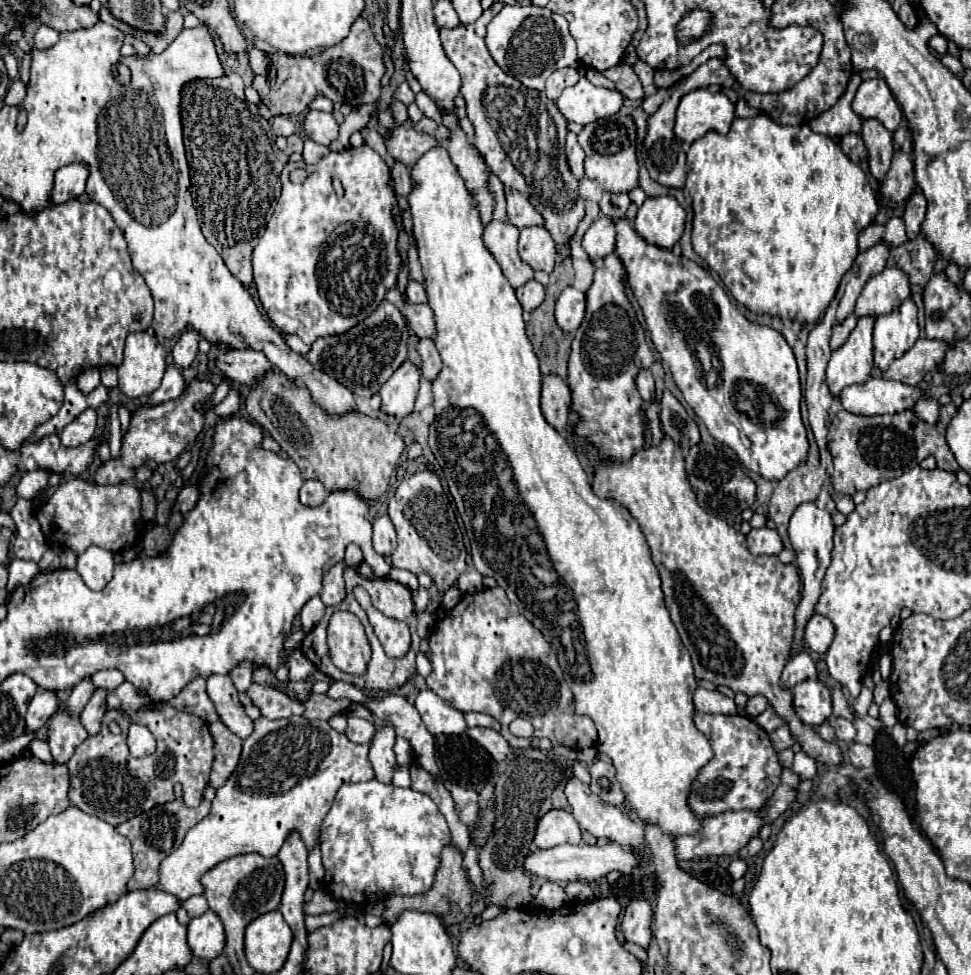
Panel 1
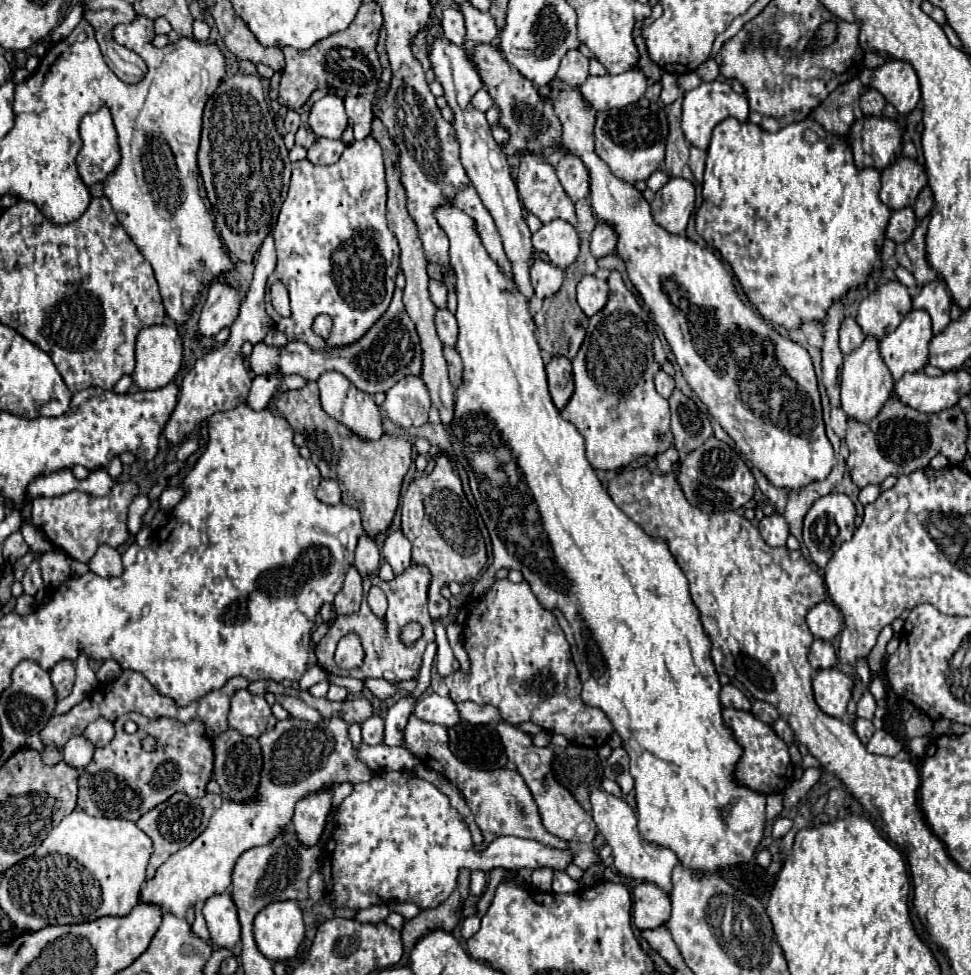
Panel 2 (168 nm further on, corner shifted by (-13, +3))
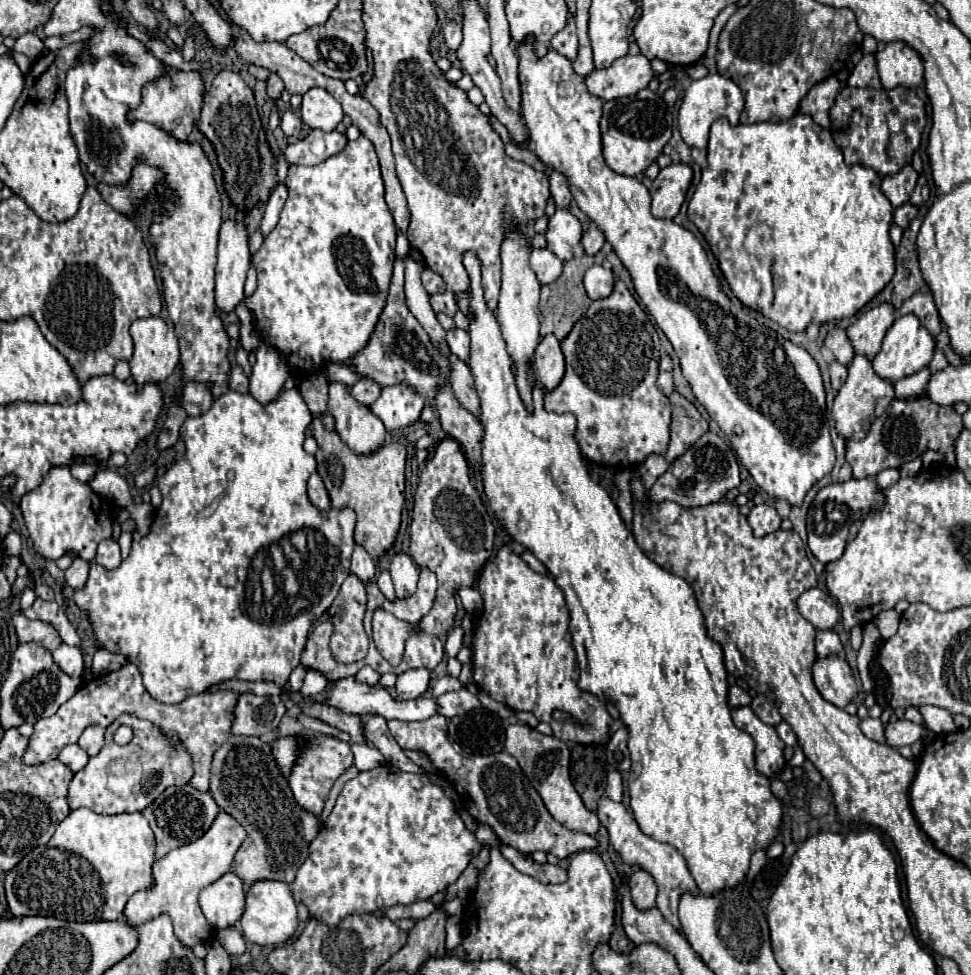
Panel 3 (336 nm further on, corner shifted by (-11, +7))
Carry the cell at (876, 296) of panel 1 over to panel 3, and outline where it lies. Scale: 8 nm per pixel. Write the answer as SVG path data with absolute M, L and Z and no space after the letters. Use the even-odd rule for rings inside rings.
M889 303L861 313L857 321L847 327L847 337L855 353L873 359L879 353L881 341L887 329L893 325L893 321L893 307Z

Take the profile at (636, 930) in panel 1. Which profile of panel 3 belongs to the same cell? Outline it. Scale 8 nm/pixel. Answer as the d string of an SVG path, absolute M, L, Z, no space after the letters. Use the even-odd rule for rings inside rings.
M637 869L631 877L629 877L629 887L631 887L631 897L633 903L639 909L651 909L655 907L655 895L657 895L657 885L655 879L651 877L651 873Z

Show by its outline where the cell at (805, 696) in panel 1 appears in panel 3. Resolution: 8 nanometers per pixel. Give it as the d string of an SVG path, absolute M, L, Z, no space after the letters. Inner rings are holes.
M839 655L823 657L823 659L815 661L813 681L815 681L815 687L819 689L819 693L823 695L823 699L827 699L829 703L833 703L841 709L859 691L851 667Z

